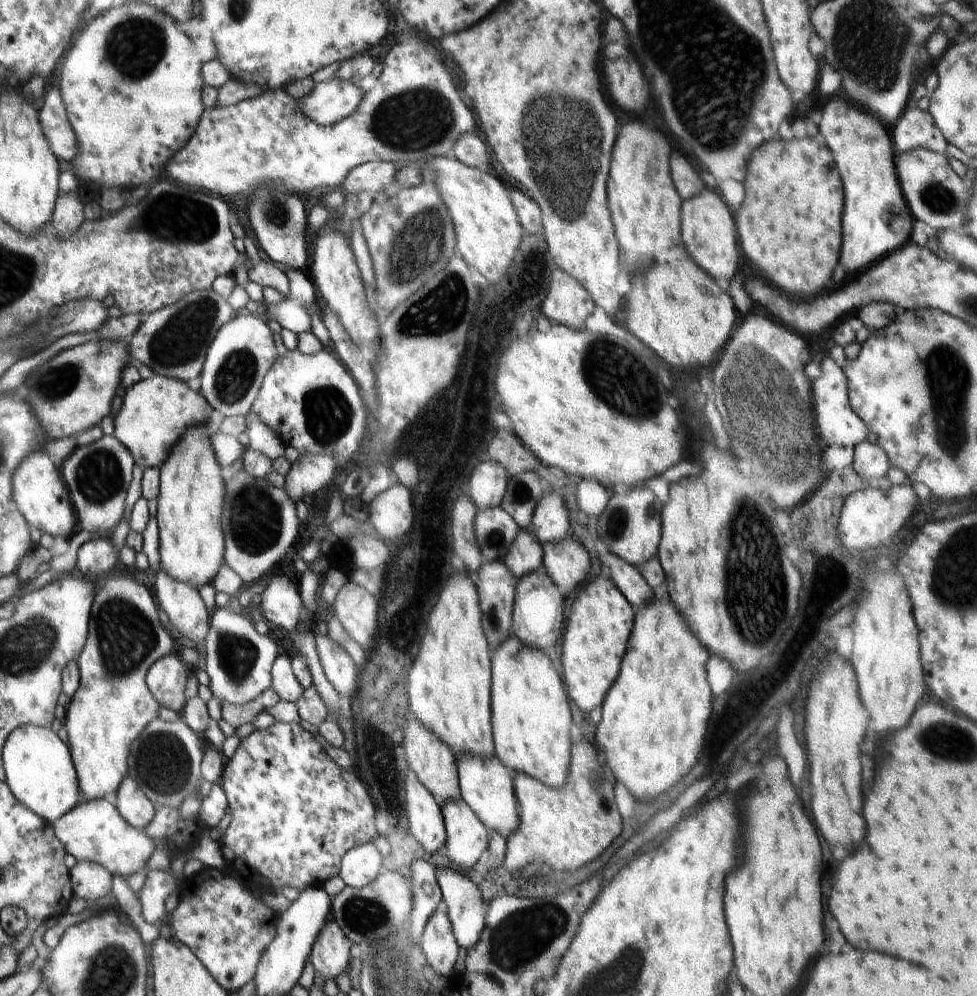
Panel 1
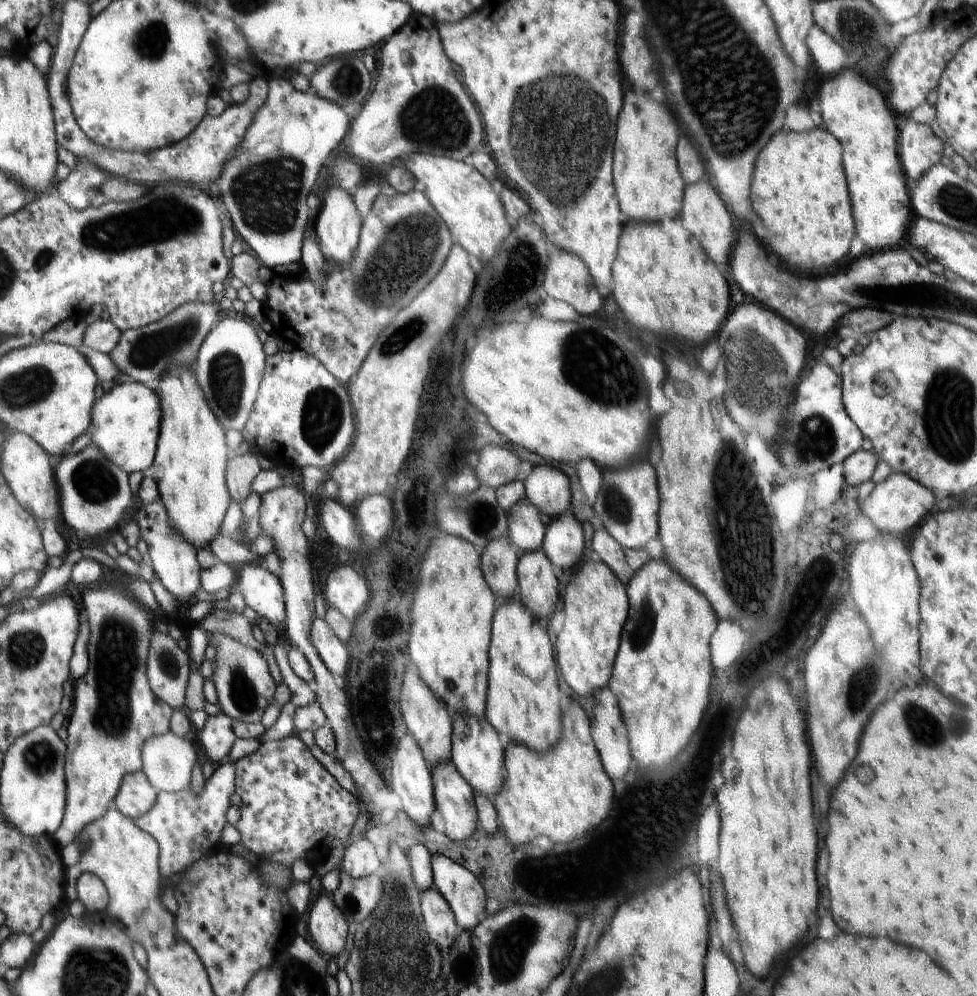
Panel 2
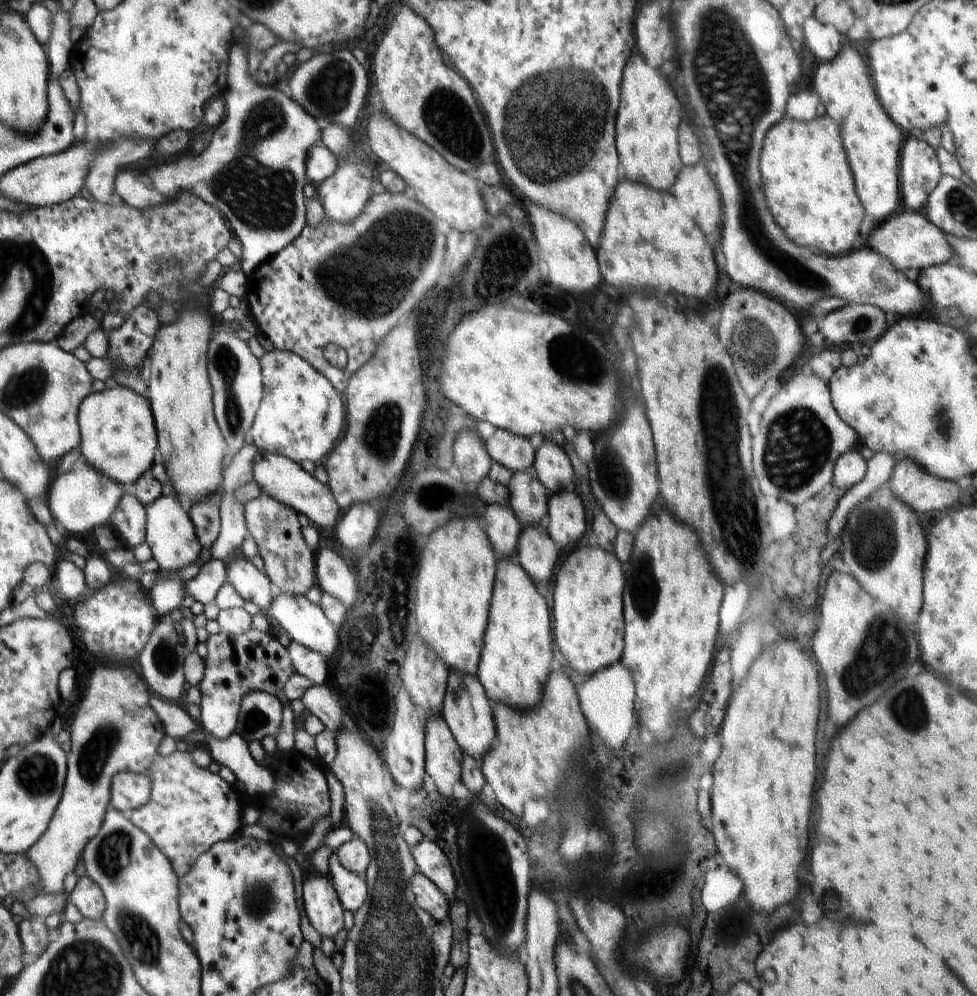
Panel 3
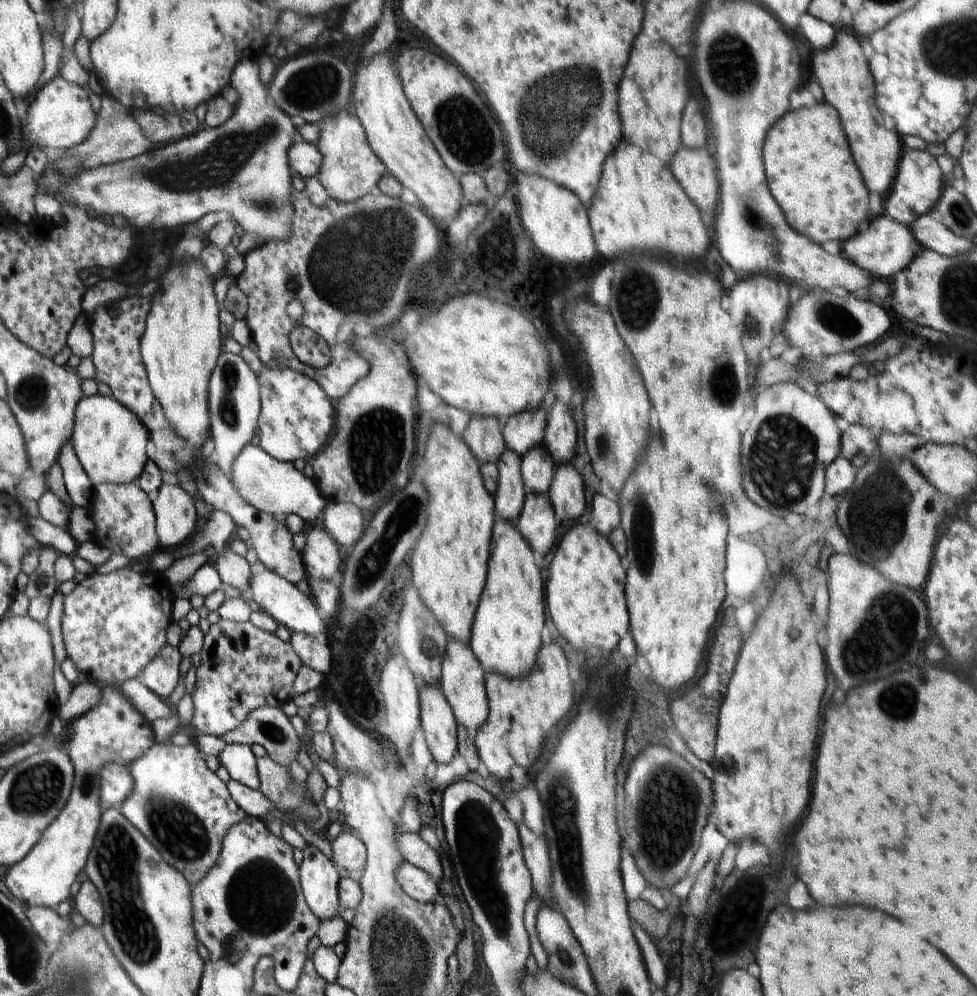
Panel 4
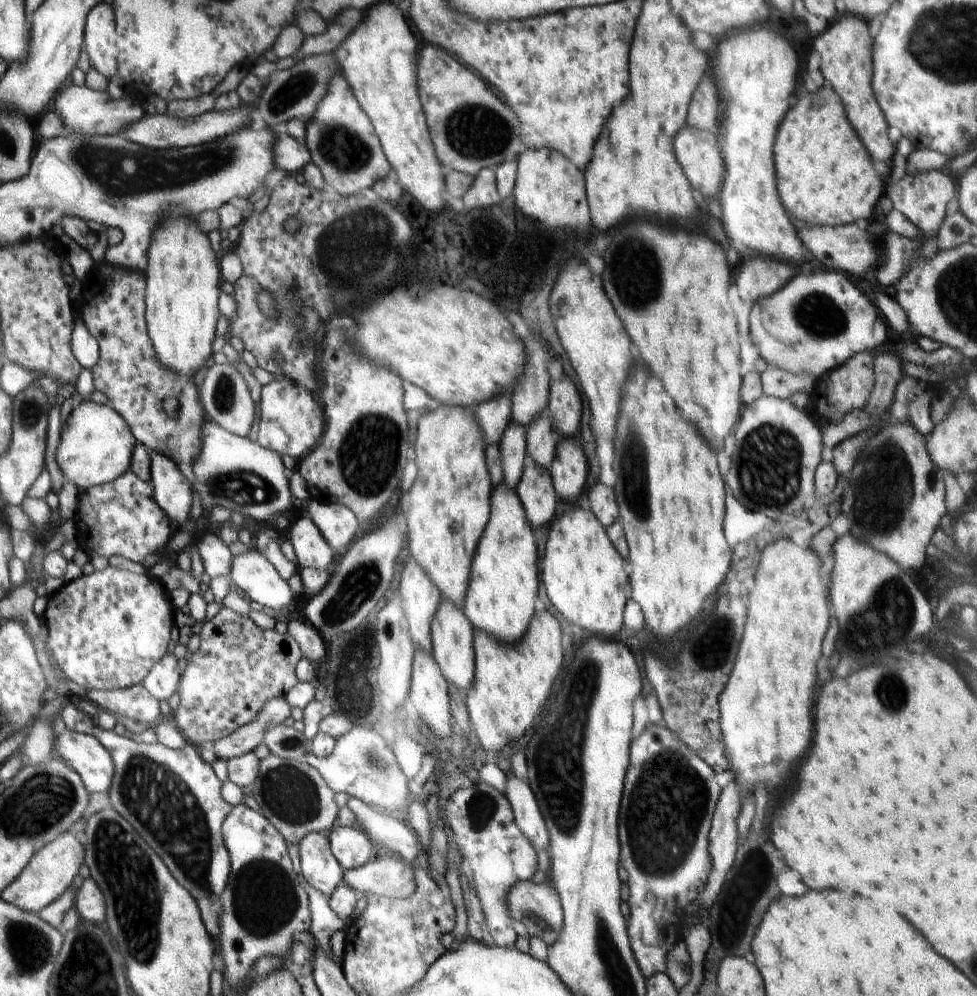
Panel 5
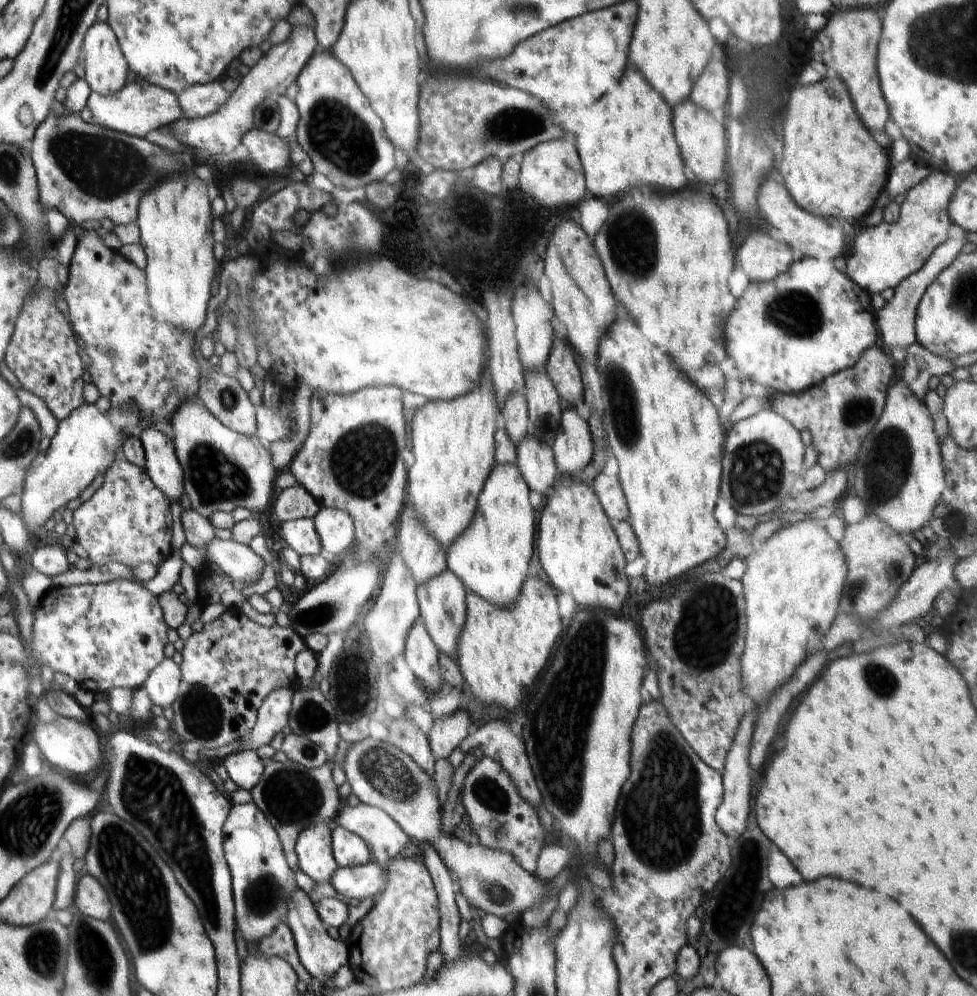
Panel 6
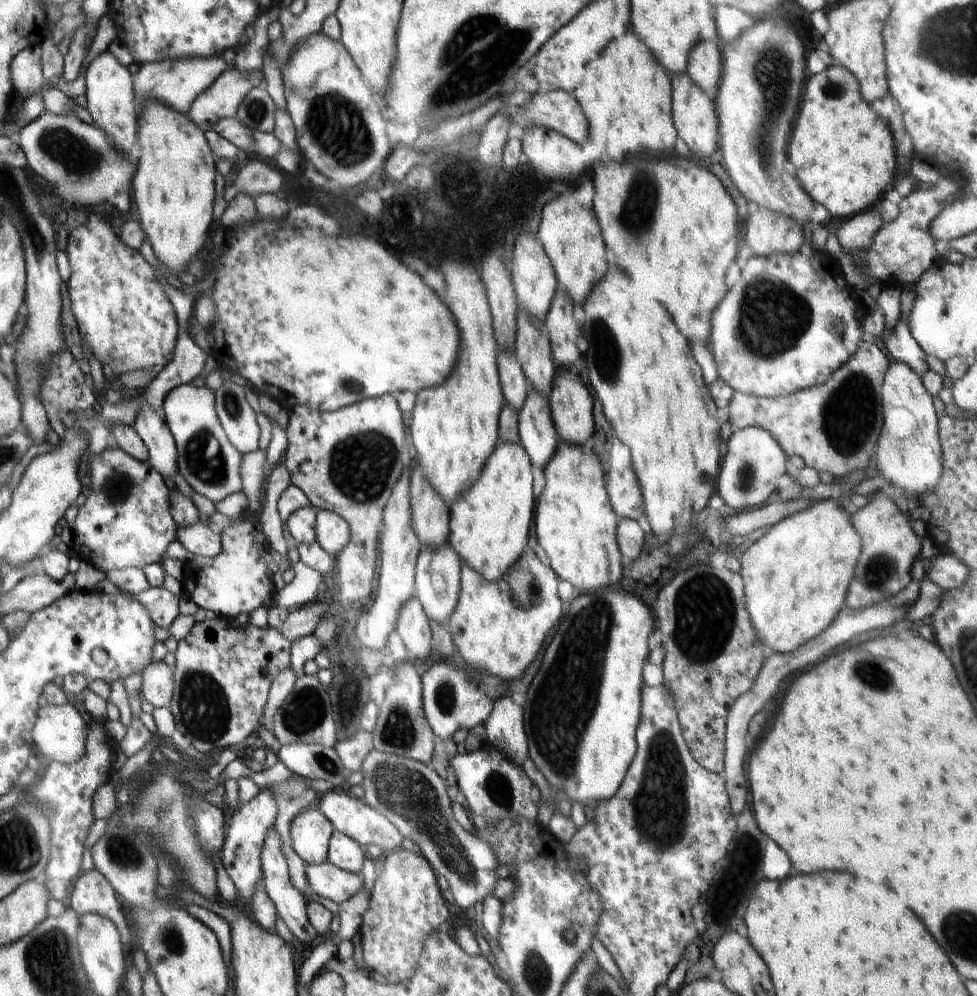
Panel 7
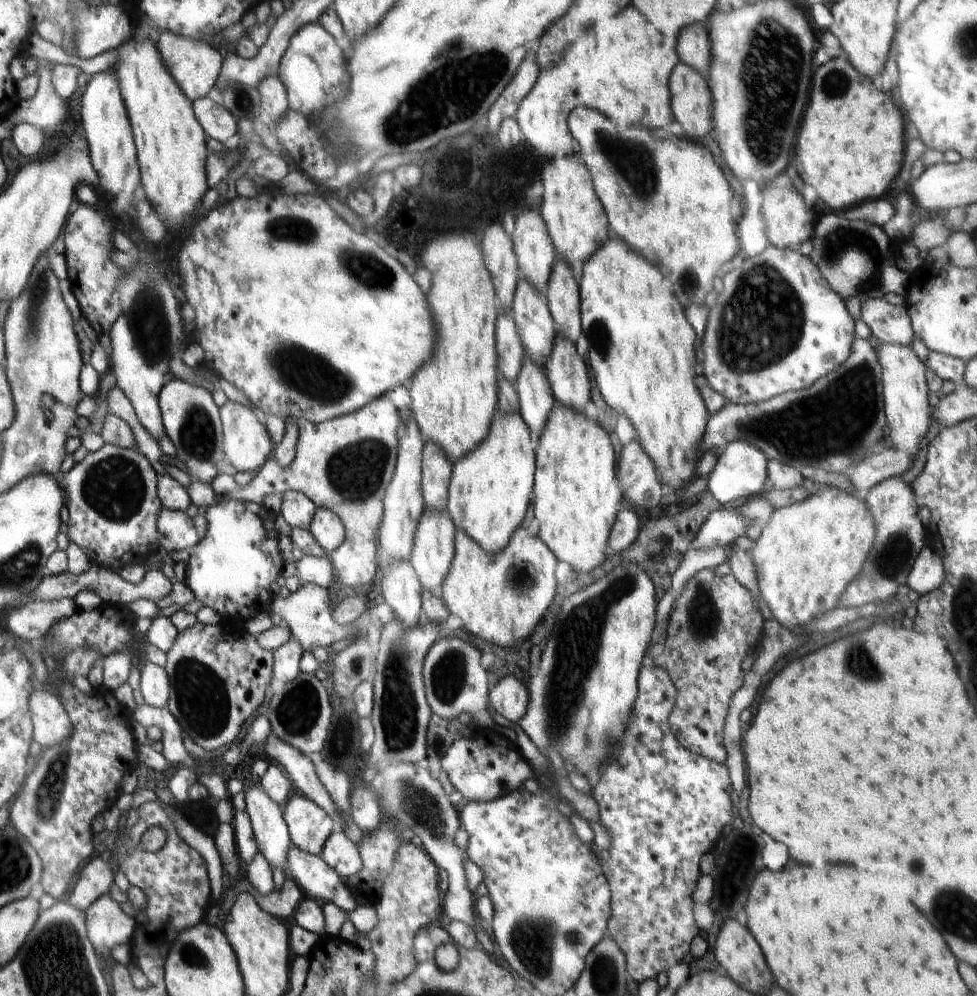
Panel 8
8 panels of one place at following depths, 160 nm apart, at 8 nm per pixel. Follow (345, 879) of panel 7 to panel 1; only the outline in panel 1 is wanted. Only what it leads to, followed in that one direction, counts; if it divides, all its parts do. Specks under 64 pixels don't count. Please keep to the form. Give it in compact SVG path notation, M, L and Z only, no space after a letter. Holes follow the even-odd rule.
M435 912L430 916L421 938L422 953L428 964L440 980L448 980L456 964L460 946L452 932L447 913Z

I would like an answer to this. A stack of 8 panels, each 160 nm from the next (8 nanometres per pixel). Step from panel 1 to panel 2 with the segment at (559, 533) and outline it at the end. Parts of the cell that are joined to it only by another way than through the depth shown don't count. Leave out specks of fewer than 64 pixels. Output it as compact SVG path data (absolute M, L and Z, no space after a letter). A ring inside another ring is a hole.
M546 464L532 466L525 481L525 496L541 512L542 520L547 522L561 515L570 504L570 484L568 478Z

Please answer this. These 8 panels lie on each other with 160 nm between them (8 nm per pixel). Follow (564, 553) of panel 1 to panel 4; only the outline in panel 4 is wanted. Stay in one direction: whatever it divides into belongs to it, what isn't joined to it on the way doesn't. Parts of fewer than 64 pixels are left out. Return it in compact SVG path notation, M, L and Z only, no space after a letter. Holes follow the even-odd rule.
M570 462L556 464L553 481L547 495L555 510L555 520L570 522L580 517L586 510L582 474Z

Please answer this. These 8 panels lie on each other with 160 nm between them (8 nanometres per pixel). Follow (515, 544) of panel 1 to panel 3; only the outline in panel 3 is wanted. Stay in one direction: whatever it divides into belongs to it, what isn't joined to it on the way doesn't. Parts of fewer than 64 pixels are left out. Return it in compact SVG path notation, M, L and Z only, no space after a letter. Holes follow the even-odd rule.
M515 472L511 476L507 487L509 488L508 505L512 509L512 512L519 518L522 527L529 524L545 524L549 490L533 472Z

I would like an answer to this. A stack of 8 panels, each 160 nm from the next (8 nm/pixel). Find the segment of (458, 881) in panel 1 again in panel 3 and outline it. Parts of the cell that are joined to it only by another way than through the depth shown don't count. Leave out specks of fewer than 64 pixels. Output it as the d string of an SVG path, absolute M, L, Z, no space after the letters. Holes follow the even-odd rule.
M423 840L411 848L417 870L424 873L452 902L456 897L456 879L448 857L433 841Z

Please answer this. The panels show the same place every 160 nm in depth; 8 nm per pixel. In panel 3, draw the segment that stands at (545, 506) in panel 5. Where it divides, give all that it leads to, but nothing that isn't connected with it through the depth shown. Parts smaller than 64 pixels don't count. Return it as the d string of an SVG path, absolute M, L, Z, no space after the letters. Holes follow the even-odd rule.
M529 524L522 527L514 552L516 562L542 589L552 576L558 549L547 531L546 524Z

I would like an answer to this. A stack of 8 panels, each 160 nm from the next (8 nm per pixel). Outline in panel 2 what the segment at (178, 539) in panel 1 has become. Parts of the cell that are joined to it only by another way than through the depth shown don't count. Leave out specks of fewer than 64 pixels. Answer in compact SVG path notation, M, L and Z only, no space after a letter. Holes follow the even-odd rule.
M184 365L170 367L167 375L159 380L155 392L159 394L159 400L164 404L164 424L160 431L160 448L155 456L156 462L152 463L155 470L155 480L160 491L160 498L169 514L169 523L177 528L177 531L195 547L208 549L209 542L218 534L222 518L230 504L230 489L226 488L226 440L224 430L220 428L218 419L206 402L206 397L198 384L197 376L194 376L194 368Z

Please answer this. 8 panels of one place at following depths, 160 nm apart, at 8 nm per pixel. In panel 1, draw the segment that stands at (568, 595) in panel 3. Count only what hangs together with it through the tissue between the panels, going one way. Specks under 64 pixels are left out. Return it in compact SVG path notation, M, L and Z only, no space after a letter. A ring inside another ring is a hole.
M600 575L578 592L563 632L562 665L568 694L580 710L590 712L594 708L600 716L600 704L620 674L632 622L634 610L610 577Z

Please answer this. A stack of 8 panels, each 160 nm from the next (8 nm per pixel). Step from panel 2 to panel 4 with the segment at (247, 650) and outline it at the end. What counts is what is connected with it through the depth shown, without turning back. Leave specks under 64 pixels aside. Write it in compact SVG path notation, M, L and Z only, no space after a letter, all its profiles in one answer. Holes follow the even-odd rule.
M260 706L250 710L240 728L236 728L232 736L226 736L226 740L250 747L260 744L268 753L267 756L286 767L301 751L299 737L281 706Z

